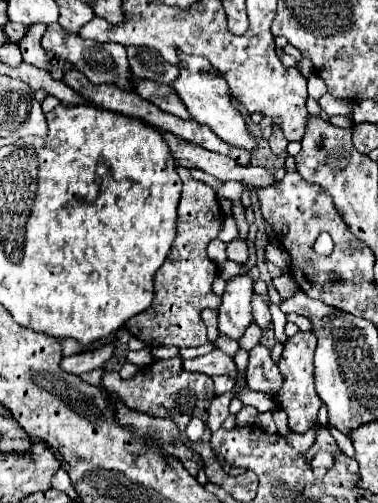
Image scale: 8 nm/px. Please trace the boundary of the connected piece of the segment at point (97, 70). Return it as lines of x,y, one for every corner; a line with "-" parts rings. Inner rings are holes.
55,22
53,26
47,26
41,46
47,52
53,52
61,56
63,60
71,62
79,72
83,72
93,84
103,84
103,82
113,82
125,90
131,88
131,72
129,72
129,62
127,62
127,52
123,46
117,46
115,42
99,44
93,40
85,40
79,34
65,34
65,30

